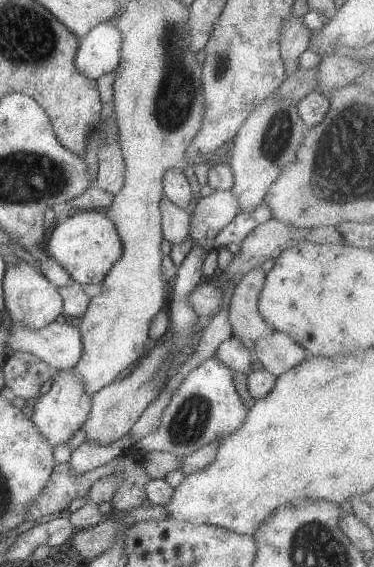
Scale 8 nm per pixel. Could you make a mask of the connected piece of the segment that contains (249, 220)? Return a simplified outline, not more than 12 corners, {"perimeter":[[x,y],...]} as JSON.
{"perimeter":[[264,201],[238,213],[215,235],[212,247],[238,245],[251,229],[271,217]]}

